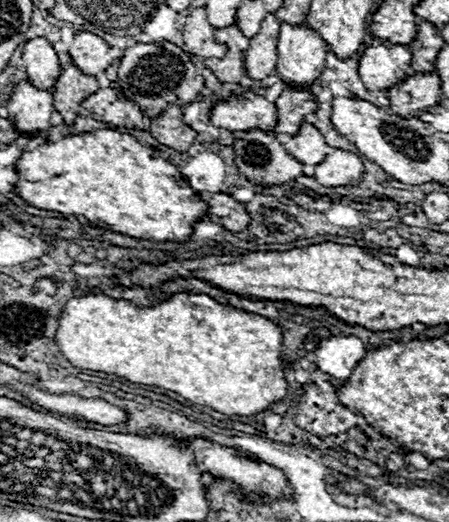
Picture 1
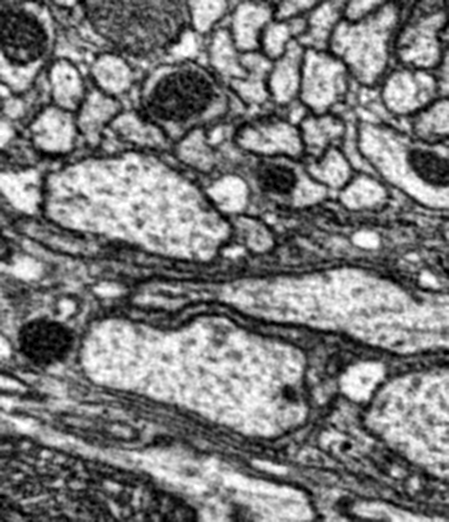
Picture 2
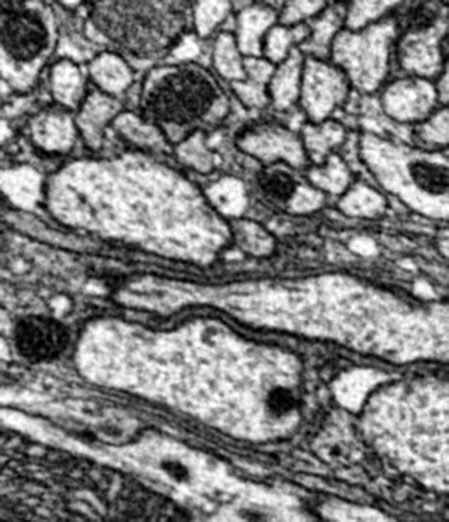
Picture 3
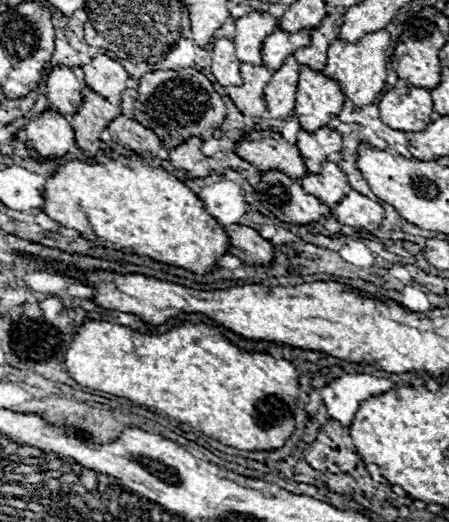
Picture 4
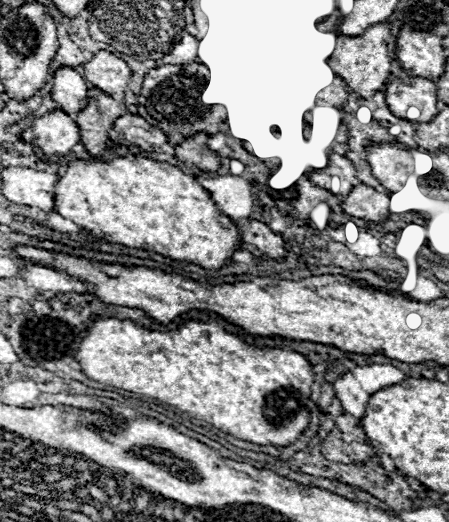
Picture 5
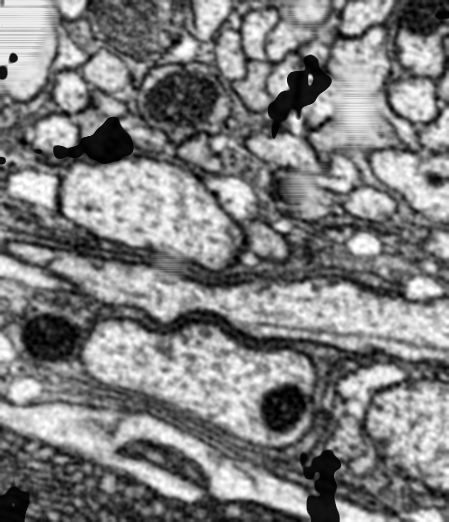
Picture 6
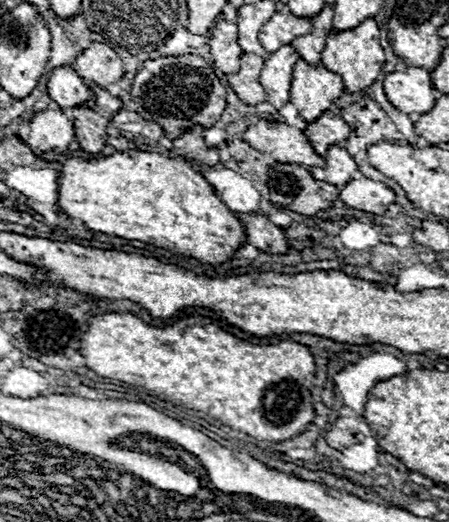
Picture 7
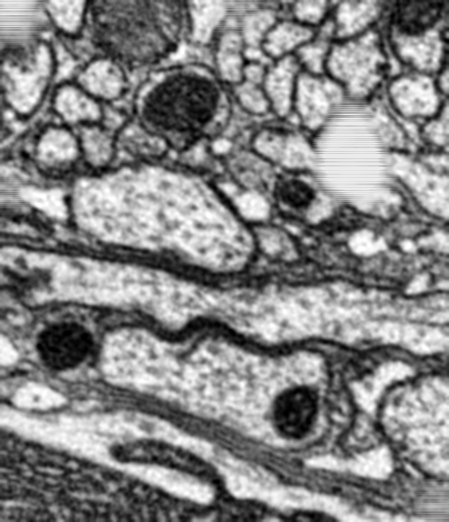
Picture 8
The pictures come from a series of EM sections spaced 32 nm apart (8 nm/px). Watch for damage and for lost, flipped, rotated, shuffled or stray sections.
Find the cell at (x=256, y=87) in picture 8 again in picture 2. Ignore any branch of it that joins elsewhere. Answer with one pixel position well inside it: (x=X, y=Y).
(x=254, y=90)

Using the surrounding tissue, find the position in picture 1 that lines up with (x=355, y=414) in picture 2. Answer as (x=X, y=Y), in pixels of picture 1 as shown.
(x=336, y=391)

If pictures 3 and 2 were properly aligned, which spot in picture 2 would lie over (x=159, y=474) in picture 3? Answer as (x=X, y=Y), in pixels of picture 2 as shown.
(x=171, y=473)

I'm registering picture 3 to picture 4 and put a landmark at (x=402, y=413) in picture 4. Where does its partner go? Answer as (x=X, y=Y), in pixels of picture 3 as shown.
(x=413, y=403)

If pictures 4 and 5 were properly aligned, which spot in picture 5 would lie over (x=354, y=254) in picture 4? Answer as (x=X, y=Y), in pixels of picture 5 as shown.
(x=361, y=245)

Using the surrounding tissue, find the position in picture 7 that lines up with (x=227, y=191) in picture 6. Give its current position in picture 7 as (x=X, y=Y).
(x=222, y=183)

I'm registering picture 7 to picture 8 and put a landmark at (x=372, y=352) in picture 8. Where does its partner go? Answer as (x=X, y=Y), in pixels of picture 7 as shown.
(x=361, y=346)

